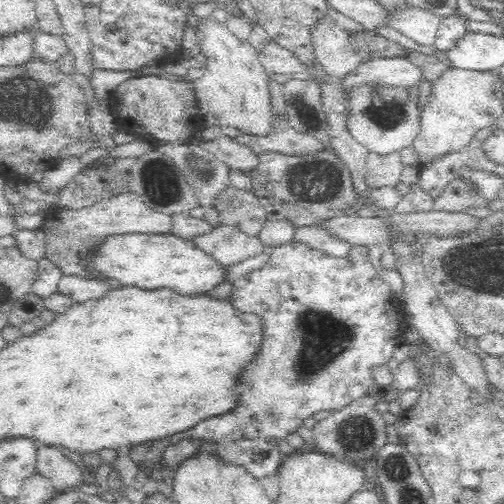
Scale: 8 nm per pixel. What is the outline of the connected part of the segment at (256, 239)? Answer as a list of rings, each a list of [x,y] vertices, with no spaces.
[[[220,223],[214,226],[210,232],[193,241],[216,260],[228,267],[242,262],[245,258],[262,253],[265,244],[259,235],[248,234],[242,229]]]

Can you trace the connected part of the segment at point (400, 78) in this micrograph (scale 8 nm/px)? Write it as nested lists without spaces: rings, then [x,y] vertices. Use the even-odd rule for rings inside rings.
[[[376,58],[363,62],[341,86],[349,92],[354,86],[380,84],[404,89],[418,87],[424,80],[422,70],[407,58]]]

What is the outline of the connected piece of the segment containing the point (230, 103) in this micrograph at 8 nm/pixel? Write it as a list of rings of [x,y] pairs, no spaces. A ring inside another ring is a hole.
[[[212,18],[200,20],[198,43],[205,60],[202,79],[194,81],[199,110],[205,127],[218,126],[230,133],[244,133],[254,138],[266,138],[274,131],[274,114],[270,104],[269,77],[257,58],[257,52],[243,40],[234,37],[225,24]]]

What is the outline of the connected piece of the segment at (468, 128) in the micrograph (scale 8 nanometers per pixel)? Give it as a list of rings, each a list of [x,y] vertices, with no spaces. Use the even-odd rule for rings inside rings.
[[[449,67],[433,83],[430,102],[421,107],[421,131],[412,143],[418,166],[430,166],[447,154],[463,151],[478,131],[498,121],[503,112],[499,80],[502,78],[498,73],[482,74]]]

